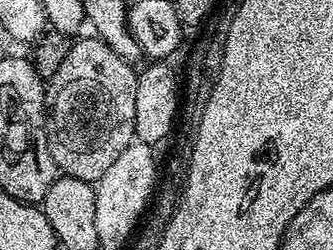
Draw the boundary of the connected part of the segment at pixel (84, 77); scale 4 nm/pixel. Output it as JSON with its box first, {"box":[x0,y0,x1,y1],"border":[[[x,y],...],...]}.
{"box":[45,35,139,183],"border":[[[98,35],[90,36],[72,40],[69,55],[49,78],[45,89],[47,142],[49,155],[53,155],[55,168],[62,176],[98,183],[121,151],[136,140],[139,73],[132,62],[117,55]]]}

